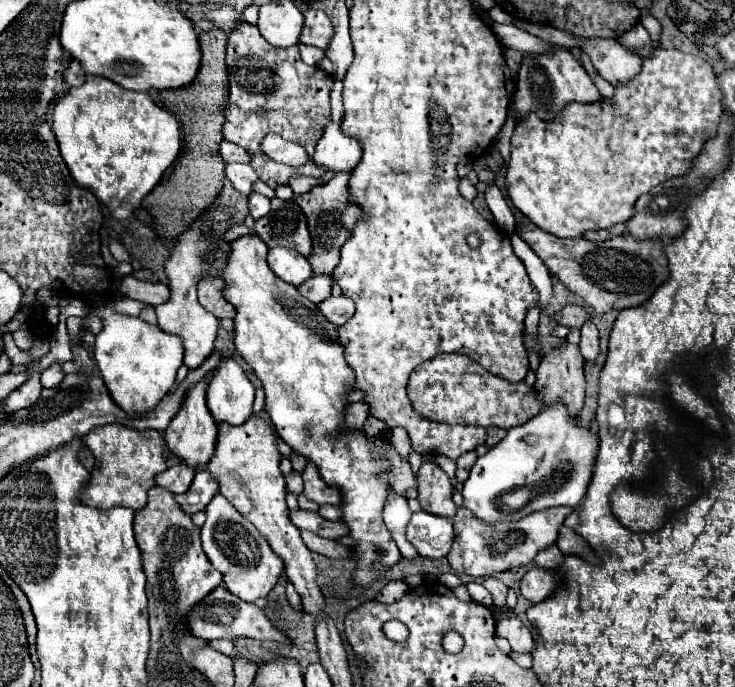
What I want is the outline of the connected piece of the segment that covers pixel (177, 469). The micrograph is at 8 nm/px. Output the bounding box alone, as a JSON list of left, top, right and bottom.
[157,463,195,493]

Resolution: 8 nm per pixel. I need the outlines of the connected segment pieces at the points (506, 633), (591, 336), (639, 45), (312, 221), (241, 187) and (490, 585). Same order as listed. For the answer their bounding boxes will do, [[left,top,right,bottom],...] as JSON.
[[497,617,533,653],[579,321,599,361],[621,23,653,57],[295,171,367,273],[225,163,257,195],[483,577,509,607]]

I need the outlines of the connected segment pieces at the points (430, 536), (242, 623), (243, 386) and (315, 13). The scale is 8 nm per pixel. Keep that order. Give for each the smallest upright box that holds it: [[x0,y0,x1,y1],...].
[[407,511,453,559],[189,585,293,645],[207,359,255,425],[299,9,335,49]]

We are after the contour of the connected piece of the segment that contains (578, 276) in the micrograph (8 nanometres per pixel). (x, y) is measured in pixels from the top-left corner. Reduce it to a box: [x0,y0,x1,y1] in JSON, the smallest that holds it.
[517,221,669,313]

